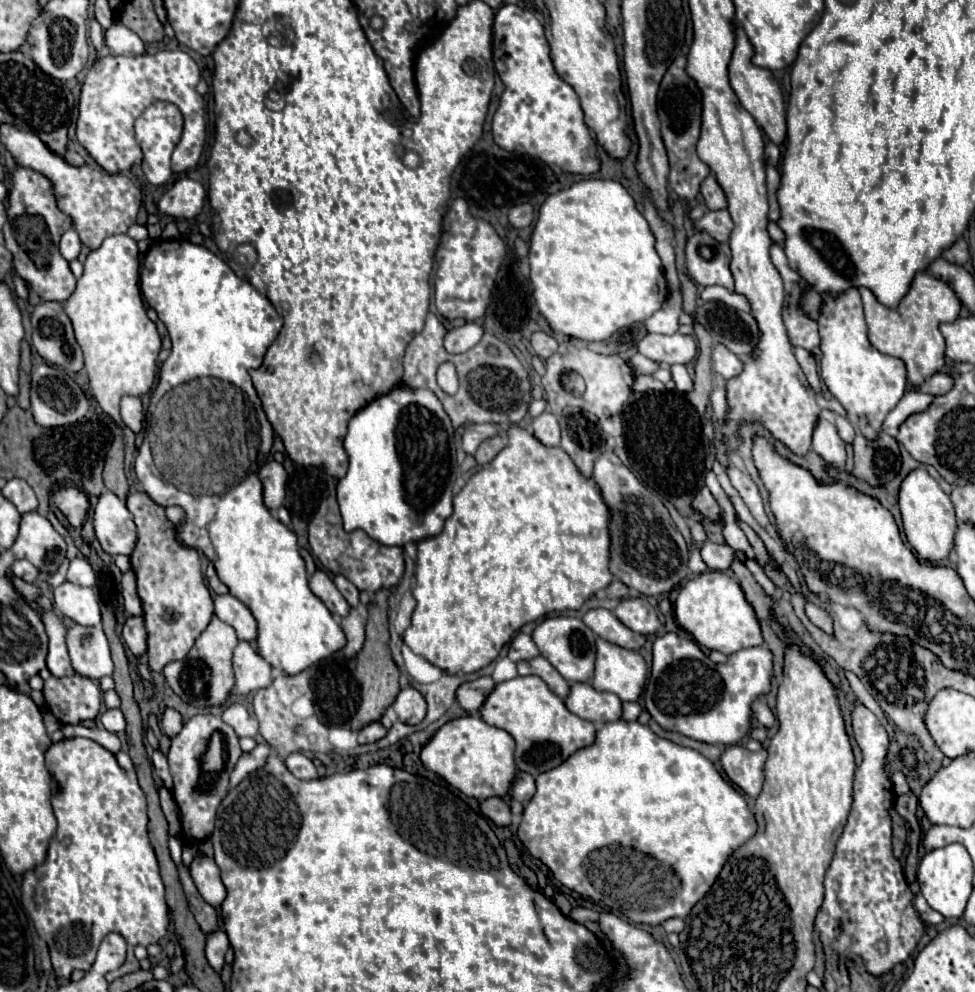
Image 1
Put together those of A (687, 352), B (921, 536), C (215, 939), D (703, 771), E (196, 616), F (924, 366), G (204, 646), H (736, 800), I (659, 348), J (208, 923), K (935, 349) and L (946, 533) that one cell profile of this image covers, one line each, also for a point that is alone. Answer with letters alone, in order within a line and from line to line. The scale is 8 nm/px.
A I
B L
C
D H
E
F K
G
J

